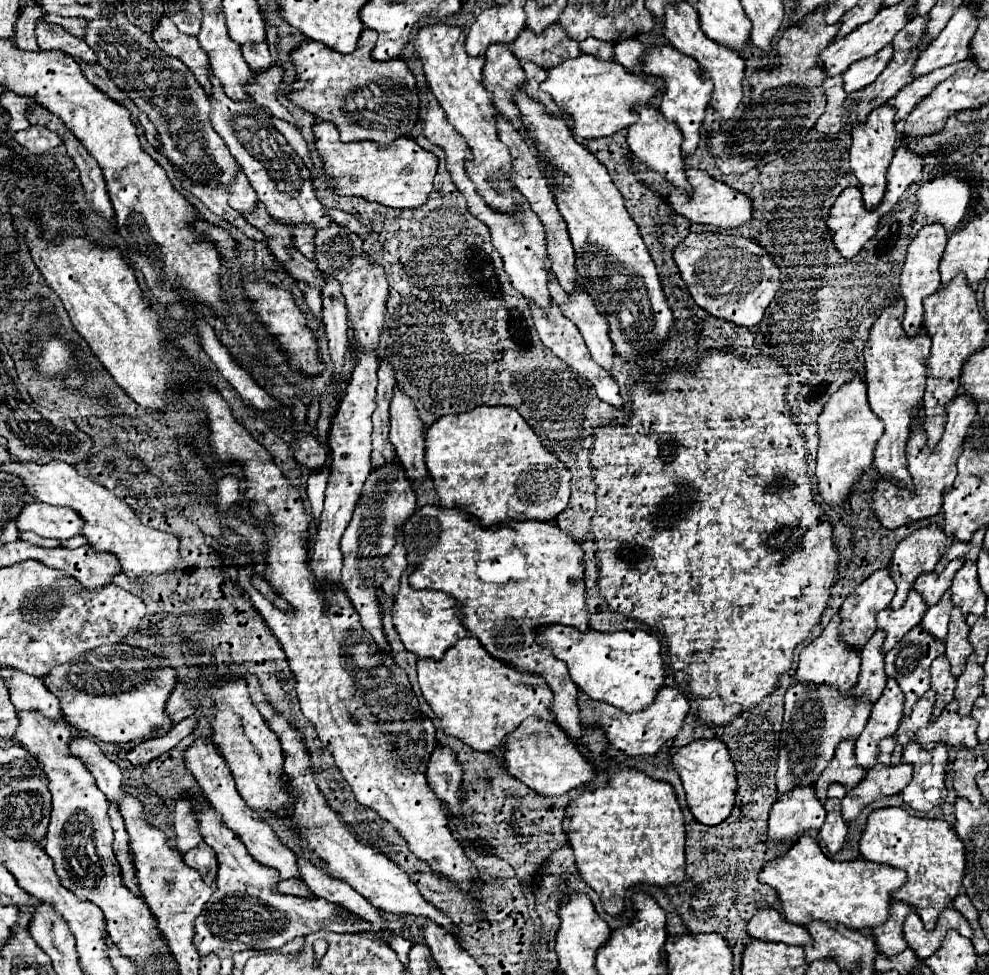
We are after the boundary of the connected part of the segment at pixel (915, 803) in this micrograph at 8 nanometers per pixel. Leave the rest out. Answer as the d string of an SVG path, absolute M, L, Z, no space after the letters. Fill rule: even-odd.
M915 738L903 746L903 760L913 764L913 778L903 788L901 796L913 810L929 812L945 802L947 756L947 746L941 742L937 742L933 750L925 750Z

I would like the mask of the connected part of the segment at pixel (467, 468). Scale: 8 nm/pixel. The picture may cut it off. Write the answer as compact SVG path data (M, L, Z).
M481 406L481 408L475 408L471 412L463 412L463 414L455 414L455 416L443 416L443 420L437 420L425 434L425 464L427 464L427 470L433 478L433 484L435 484L435 490L439 494L439 502L443 508L457 508L461 512L467 512L469 516L475 516L479 520L479 524L483 528L491 528L495 524L503 524L503 522L509 522L509 520L545 520L545 522L551 522L555 520L557 514L561 514L567 504L569 504L569 494L571 494L571 472L567 470L567 466L557 460L543 444L541 440L537 438L537 434L531 430L531 426L525 422L525 418L511 406Z

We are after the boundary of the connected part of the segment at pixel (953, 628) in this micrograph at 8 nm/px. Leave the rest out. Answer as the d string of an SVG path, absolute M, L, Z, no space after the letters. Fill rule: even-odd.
M953 608L953 612L951 612L949 634L947 634L945 646L947 646L945 656L951 662L951 672L955 676L961 676L963 668L965 668L965 660L973 652L973 646L969 642L969 626L959 608Z

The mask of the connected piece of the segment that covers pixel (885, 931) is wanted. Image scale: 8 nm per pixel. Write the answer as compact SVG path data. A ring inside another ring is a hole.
M891 902L889 908L889 920L881 926L871 928L871 936L875 940L875 946L885 956L895 956L907 948L907 942L903 940L903 920L913 908L903 902Z

